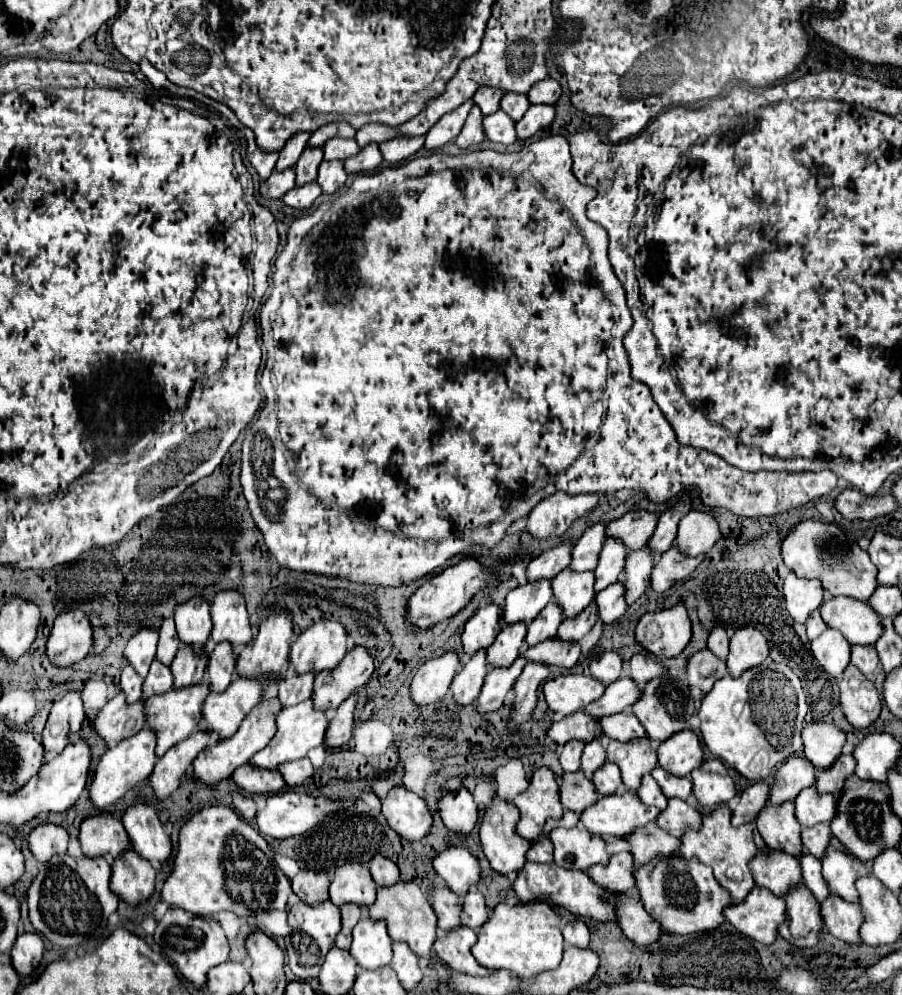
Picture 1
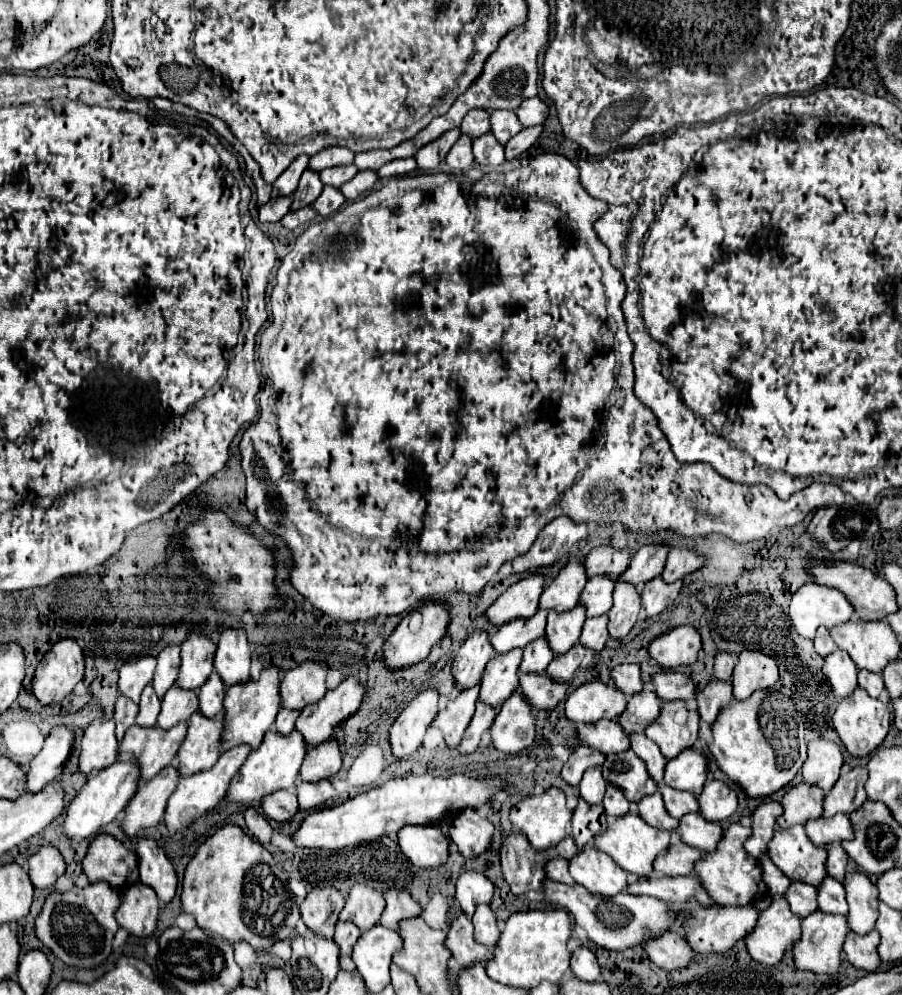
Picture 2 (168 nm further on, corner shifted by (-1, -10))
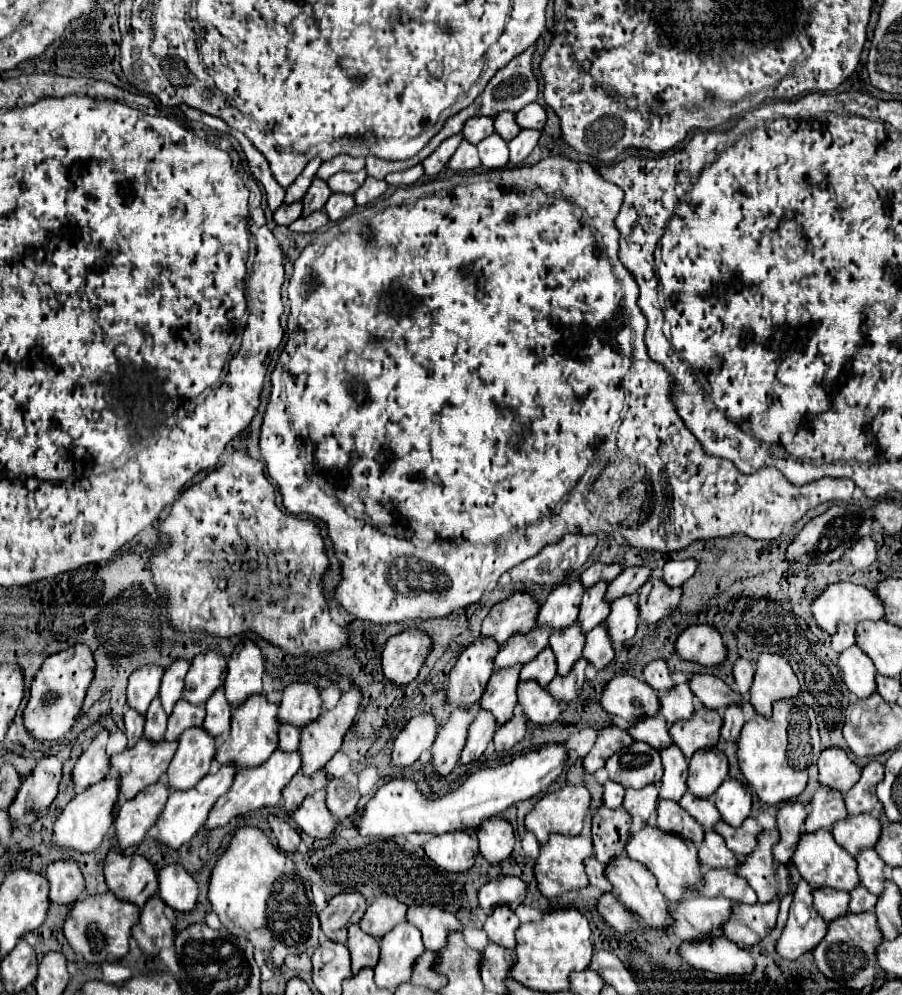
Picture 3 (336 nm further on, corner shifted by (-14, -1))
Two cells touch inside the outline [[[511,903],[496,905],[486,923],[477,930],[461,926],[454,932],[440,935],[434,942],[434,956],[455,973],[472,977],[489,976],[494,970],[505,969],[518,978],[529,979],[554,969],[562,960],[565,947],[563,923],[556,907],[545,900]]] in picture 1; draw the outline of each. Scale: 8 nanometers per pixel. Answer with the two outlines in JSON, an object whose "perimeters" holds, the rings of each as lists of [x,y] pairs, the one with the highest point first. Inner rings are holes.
{"perimeters":[[[[545,900],[511,903],[507,901],[496,905],[486,923],[475,930],[478,941],[472,946],[472,955],[486,970],[505,969],[518,978],[529,979],[554,969],[562,960],[565,947],[563,923],[556,907]]],[[[461,926],[454,932],[439,936],[433,946],[434,956],[437,956],[441,963],[446,964],[455,973],[472,977],[489,976],[490,970],[482,967],[472,955],[472,946],[477,941],[475,930]]]]}

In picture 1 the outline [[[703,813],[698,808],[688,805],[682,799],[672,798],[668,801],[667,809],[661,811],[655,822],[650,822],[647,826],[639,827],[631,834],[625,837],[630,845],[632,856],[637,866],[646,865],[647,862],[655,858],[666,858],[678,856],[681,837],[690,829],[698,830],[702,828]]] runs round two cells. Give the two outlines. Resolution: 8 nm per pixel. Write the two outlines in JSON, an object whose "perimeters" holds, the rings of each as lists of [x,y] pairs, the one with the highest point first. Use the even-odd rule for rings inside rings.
{"perimeters":[[[[672,798],[668,801],[667,809],[661,811],[655,823],[660,828],[671,833],[675,837],[683,837],[683,834],[690,829],[702,828],[703,813],[698,808],[688,805],[682,799]]],[[[650,822],[625,837],[625,841],[630,845],[635,863],[641,866],[655,858],[678,856],[681,838],[667,833],[657,823]]]]}

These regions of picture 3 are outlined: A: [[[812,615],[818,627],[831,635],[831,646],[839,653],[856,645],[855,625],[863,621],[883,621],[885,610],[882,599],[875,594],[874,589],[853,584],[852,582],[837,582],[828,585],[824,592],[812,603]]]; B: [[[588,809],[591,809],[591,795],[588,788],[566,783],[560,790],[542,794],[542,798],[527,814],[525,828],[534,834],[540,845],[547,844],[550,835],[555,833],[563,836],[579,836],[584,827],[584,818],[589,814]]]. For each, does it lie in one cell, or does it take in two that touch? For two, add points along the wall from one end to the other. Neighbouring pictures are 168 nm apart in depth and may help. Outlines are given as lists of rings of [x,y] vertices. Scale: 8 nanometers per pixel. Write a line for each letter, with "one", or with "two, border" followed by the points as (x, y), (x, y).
A: two, border (853, 626), (841, 622), (831, 635)
B: one

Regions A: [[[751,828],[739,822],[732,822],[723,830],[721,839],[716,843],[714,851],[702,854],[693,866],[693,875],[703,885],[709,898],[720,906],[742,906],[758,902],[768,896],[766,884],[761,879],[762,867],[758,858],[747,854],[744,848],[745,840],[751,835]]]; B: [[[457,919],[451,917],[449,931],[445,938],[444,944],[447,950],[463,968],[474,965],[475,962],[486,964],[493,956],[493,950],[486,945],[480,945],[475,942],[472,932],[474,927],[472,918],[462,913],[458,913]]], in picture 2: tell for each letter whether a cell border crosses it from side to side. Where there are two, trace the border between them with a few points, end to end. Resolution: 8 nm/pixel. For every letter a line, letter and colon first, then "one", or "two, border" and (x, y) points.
A: one
B: one

